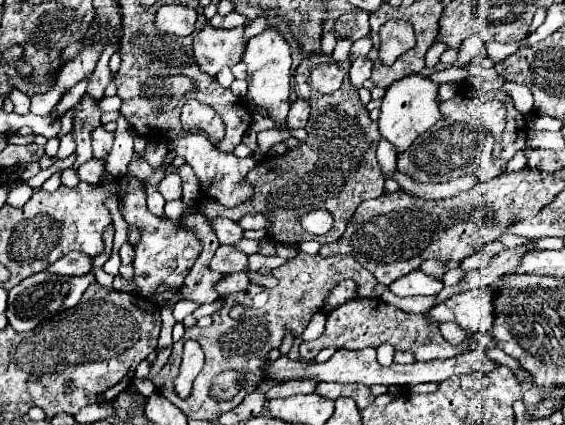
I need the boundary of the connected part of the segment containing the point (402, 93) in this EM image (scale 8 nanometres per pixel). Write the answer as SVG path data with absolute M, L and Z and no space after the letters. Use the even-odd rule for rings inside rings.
M408 73L406 77L398 79L386 89L386 95L380 105L380 135L386 137L398 153L406 151L412 141L428 131L438 119L440 119L440 107L438 107L438 83L434 83L430 77L418 75L418 73Z

